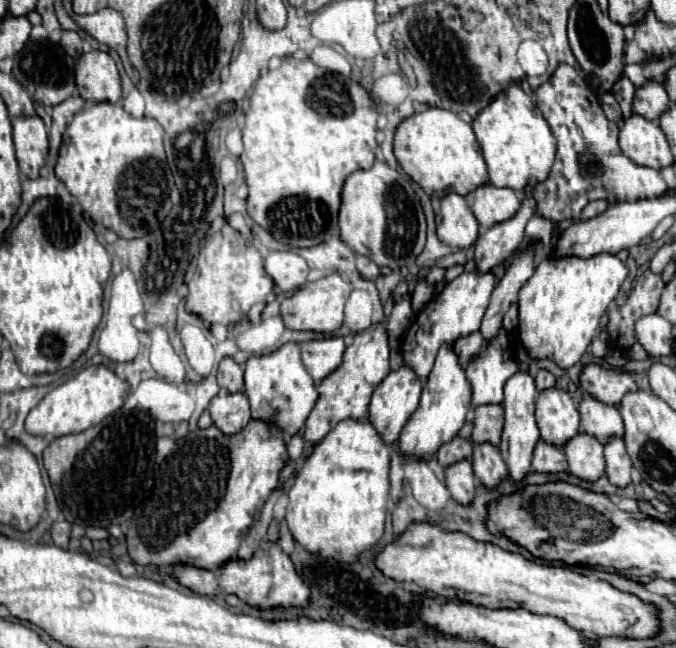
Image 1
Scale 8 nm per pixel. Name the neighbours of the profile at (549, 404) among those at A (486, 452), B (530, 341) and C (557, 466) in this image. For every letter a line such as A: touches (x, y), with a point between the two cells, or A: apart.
A: apart
B: apart
C: touches (551, 444)

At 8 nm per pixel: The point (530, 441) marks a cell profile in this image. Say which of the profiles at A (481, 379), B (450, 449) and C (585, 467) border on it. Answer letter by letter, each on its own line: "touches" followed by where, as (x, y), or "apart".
A: touches (504, 385)
B: apart
C: apart

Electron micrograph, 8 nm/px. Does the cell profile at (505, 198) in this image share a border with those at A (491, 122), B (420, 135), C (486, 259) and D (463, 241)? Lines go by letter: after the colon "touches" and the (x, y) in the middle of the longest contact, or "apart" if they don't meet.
A: touches (504, 187)
B: touches (476, 187)
C: touches (505, 220)
D: touches (473, 213)

